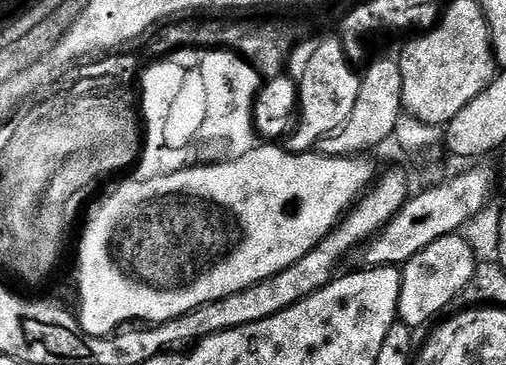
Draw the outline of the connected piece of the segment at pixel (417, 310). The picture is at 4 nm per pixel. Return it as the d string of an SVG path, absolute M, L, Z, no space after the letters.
M463 235L442 237L429 243L425 251L413 255L413 259L409 259L407 264L402 266L398 320L412 331L419 331L426 321L434 322L434 317L447 304L451 305L473 279L476 264L474 251L470 249Z

